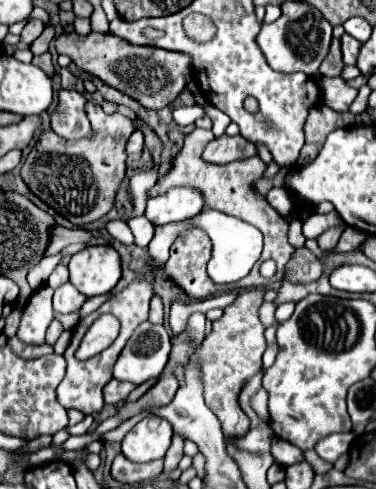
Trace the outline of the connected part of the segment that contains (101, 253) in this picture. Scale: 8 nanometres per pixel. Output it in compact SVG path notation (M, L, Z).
M110 245L86 247L70 257L70 283L86 297L112 291L120 279L120 255Z

